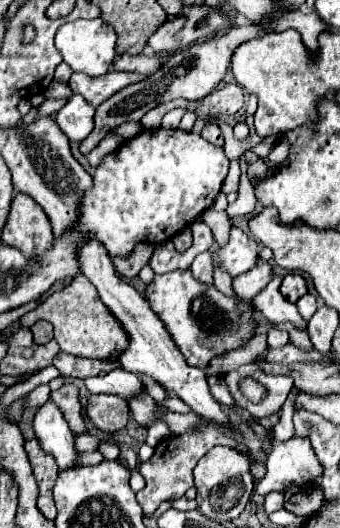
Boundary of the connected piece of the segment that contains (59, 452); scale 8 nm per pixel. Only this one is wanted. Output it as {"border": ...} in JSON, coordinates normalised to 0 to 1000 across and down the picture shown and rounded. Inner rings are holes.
{"border":[[[150,758],[115,773],[97,795],[97,811],[103,811],[109,833],[121,837],[121,848],[138,860],[162,864],[174,890],[221,886],[221,867],[232,864],[232,856],[215,848],[221,826],[203,814],[203,803],[185,792],[179,777]]]}

